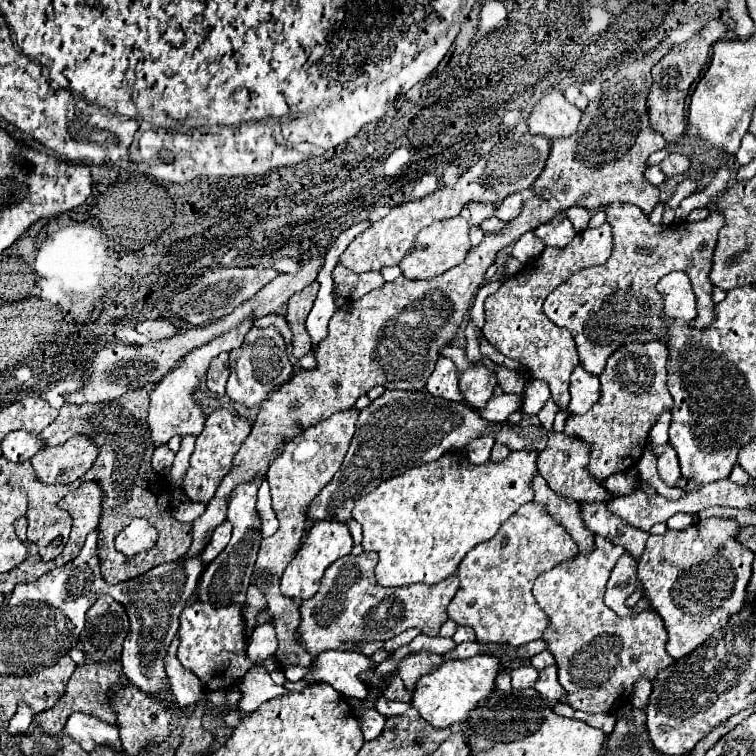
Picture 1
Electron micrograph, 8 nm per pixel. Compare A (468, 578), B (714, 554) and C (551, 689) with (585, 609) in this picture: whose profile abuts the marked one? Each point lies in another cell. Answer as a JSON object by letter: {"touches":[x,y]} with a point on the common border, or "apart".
{"A":{"touches":[534,595]},"B":{"touches":[667,634]},"C":{"touches":[560,683]}}

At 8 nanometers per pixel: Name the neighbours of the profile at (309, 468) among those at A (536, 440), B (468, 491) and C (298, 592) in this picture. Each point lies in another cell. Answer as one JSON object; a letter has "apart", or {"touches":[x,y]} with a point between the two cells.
{"A":{"touches":[323,488]},"B":"apart","C":{"touches":[296,552]}}

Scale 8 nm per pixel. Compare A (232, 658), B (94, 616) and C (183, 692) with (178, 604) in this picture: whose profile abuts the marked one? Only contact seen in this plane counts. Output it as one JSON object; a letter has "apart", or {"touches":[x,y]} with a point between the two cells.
{"A":{"touches":[179,618]},"B":{"touches":[124,608]},"C":{"touches":[166,671]}}

